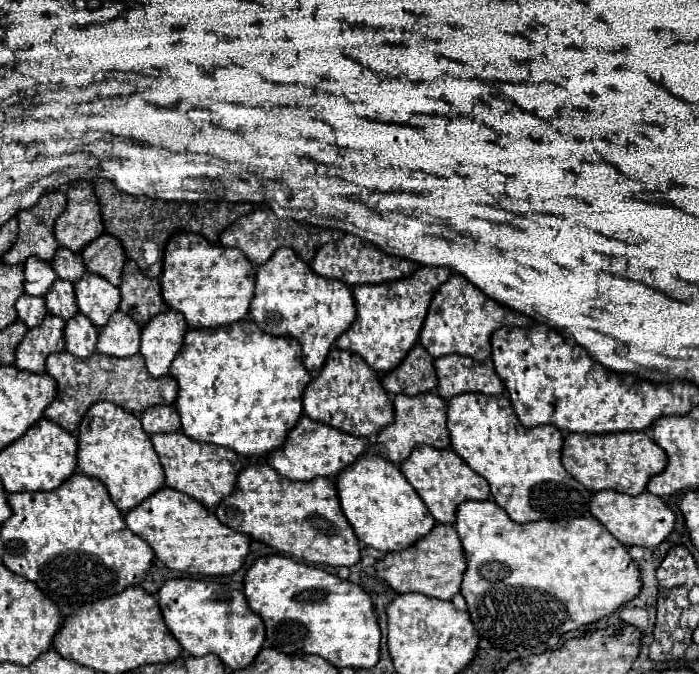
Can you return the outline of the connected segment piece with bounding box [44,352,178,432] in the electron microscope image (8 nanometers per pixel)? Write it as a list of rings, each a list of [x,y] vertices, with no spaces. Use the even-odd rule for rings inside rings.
[[[54,352],[46,360],[46,372],[58,382],[54,402],[46,408],[44,416],[68,432],[74,432],[90,404],[100,400],[112,400],[126,412],[140,414],[142,410],[160,404],[158,400],[176,400],[176,380],[172,376],[154,378],[146,372],[140,354],[130,358],[114,358],[104,354],[92,354],[90,358],[76,358],[70,352]]]

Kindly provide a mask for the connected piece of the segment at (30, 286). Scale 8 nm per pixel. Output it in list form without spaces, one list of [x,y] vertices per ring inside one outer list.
[[[30,256],[24,262],[24,292],[30,296],[44,296],[58,276],[52,272],[50,262]]]

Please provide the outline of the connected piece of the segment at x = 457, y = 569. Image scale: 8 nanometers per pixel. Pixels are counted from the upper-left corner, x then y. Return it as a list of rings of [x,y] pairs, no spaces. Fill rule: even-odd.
[[[446,524],[434,526],[430,530],[430,534],[426,534],[424,538],[420,538],[406,550],[388,552],[382,560],[376,562],[374,568],[376,568],[376,574],[392,590],[396,590],[400,594],[402,592],[420,592],[420,594],[440,598],[440,600],[450,600],[460,590],[460,580],[466,570],[460,538],[458,538],[454,526],[446,526]]]

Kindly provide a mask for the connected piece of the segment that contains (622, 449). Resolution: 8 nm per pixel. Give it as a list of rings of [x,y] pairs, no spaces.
[[[617,432],[607,434],[566,434],[562,446],[564,468],[590,492],[616,490],[616,492],[642,494],[648,480],[660,474],[666,466],[664,450],[646,432]]]

